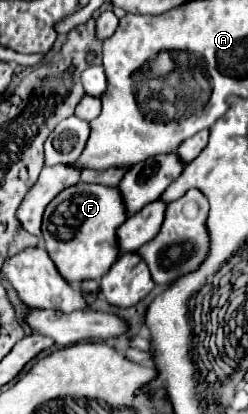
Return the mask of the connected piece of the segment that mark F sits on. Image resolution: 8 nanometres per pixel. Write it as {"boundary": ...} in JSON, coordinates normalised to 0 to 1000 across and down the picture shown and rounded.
{"boundary":[[[310,442],[254,457],[190,495],[173,514],[181,601],[278,688],[319,688],[343,674],[407,674],[440,655],[480,616],[464,558],[504,529],[504,500],[472,452]]]}

